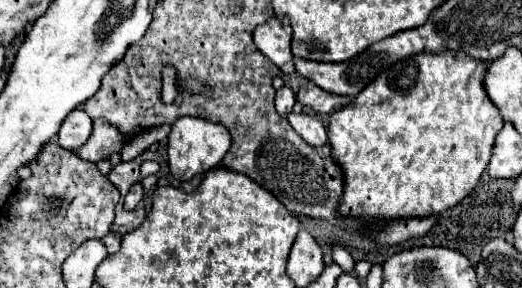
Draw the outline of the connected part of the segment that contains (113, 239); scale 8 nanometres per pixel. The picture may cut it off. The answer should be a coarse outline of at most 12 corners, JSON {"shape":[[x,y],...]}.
{"shape":[[108,232],[102,244],[108,250],[108,256],[116,254],[120,248],[120,236]]}

